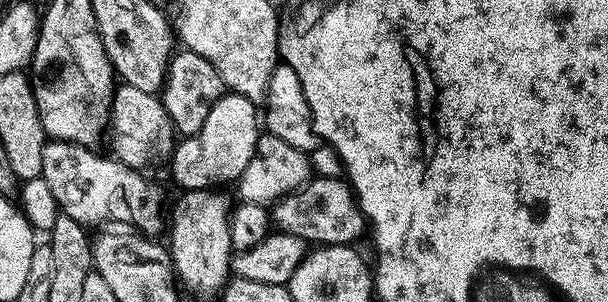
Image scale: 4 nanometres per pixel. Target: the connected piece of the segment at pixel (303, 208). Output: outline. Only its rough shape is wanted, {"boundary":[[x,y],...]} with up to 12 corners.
{"boundary":[[309,179],[271,205],[279,231],[352,246],[366,217],[347,179]]}

